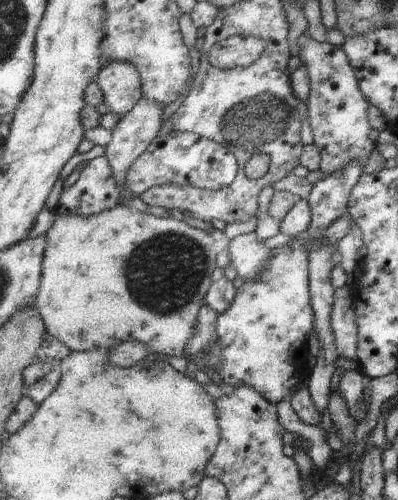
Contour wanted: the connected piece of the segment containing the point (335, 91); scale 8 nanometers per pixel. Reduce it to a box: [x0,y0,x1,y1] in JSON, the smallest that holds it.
[299,36,376,175]

